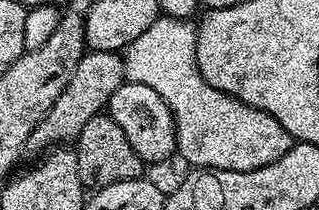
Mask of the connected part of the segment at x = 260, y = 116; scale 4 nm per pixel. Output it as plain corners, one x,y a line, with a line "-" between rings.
160,17
155,23
148,25
148,29
144,29
144,33
140,33
140,37
136,37
136,41
129,43
126,50
121,52
126,82
148,85
148,89
156,89
156,93
164,97
168,109
172,109
172,117
178,134
177,154
180,159
182,155
183,161
190,163
186,165
194,169
211,167
212,169
251,171
260,169
264,165
272,165
272,161
284,157
284,153
288,153
292,145
292,140
284,129
284,125
280,125
276,117
240,101
234,95
224,93
220,89
212,89
212,85
204,81
198,68
194,52
197,40
198,33
193,22

